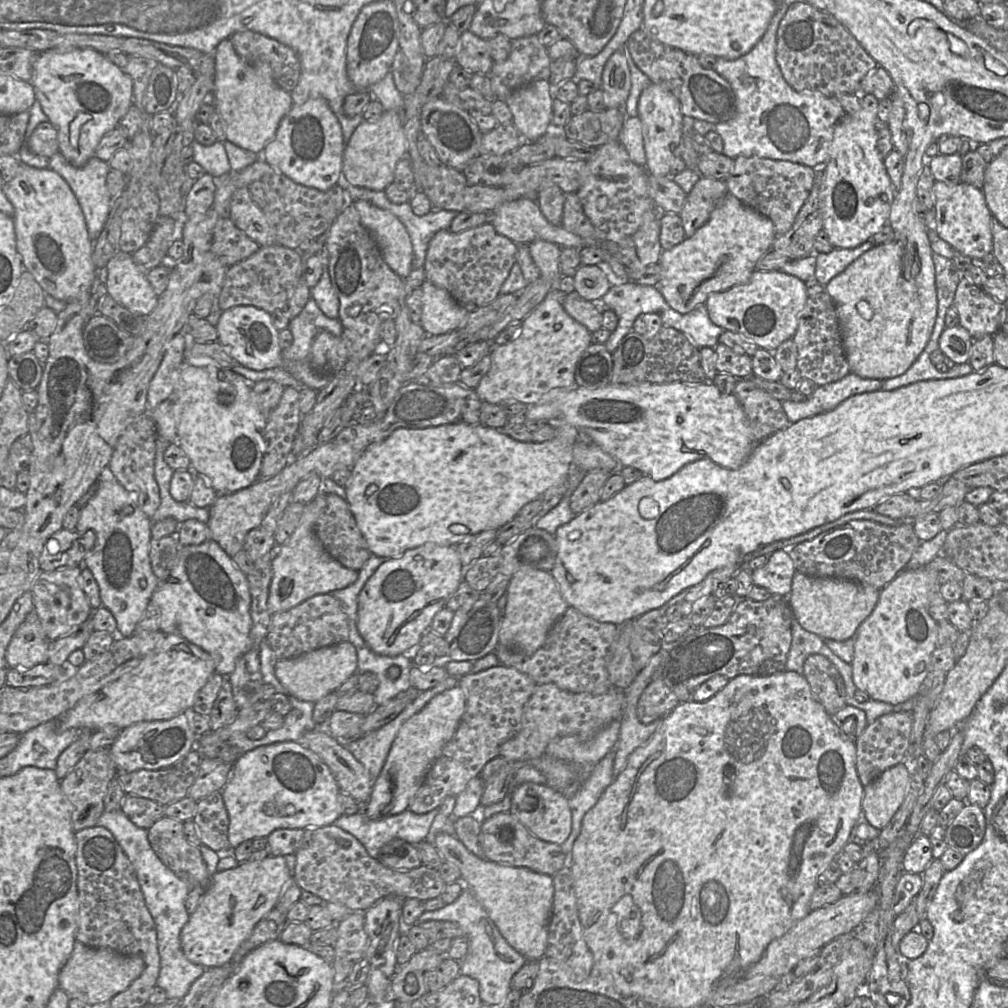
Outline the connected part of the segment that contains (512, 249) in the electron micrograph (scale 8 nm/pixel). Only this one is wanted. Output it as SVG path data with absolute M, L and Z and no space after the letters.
M491 223L453 233L442 229L431 239L425 260L426 280L446 289L469 313L497 299L515 262L518 245L498 234Z

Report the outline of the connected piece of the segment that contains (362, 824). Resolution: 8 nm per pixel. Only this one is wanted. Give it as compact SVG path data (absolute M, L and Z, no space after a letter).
M361 805L360 811L358 811L356 814L347 815L343 813L336 821L334 821L332 825L335 825L352 834L359 840L359 842L361 842L368 854L372 858L377 859L381 848L391 840L402 839L413 845L417 845L420 842L425 841L434 818L438 813L439 807L424 814L416 814L409 809L406 809L405 811L396 815L372 820L366 816Z

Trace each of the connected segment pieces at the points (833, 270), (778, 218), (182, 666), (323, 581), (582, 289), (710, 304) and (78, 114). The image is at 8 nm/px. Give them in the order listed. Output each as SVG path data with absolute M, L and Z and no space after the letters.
M866 241L855 248L834 248L829 253L819 253L816 262L816 279L821 285L826 286L831 279L873 247L871 241Z
M738 156L734 158L734 167L725 179L725 183L731 194L745 205L768 217L774 224L776 234L782 235L788 232L793 226L797 215L809 197L813 186L814 174L812 167L799 163L760 158L757 156Z
M167 634L135 667L80 699L58 720L63 728L79 730L107 725L125 729L142 721L169 720L192 709L197 693L214 673L215 661L208 652L179 635Z
M320 486L320 492L306 504L293 534L277 547L277 555L272 559L268 596L268 608L272 614L287 611L315 595L343 589L358 579L359 571L346 568L332 558L315 534L315 524L326 507L326 495Z
M580 265L574 276L574 291L584 300L598 303L609 291L605 273L596 265Z
M755 270L748 283L712 293L705 306L717 326L741 334L759 348L774 352L784 341L793 339L807 302L805 282L782 271Z
M91 48L39 53L30 83L42 111L57 130L59 152L75 167L94 156L102 137L118 126L133 104L130 76Z

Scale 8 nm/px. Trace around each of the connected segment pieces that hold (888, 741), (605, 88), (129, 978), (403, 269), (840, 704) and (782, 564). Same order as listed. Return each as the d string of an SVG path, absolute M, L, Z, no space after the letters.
M893 712L880 716L866 727L856 741L856 770L863 787L866 787L886 770L906 760L912 725L911 712Z
M617 50L607 60L599 88L603 91L604 104L606 109L622 108L625 104L631 87L630 71L625 56Z
M76 940L73 951L59 973L59 987L69 997L85 1003L108 1004L143 972L145 962L140 955L123 955L111 949L93 948Z
M366 200L353 203L361 224L372 234L388 266L402 279L413 269L414 251L405 225L390 211Z
M820 654L808 656L803 665L803 676L814 698L828 714L832 715L846 706L843 678L825 656Z
M777 550L769 556L763 567L754 570L751 575L754 586L766 589L773 596L788 597L795 573L789 551Z

